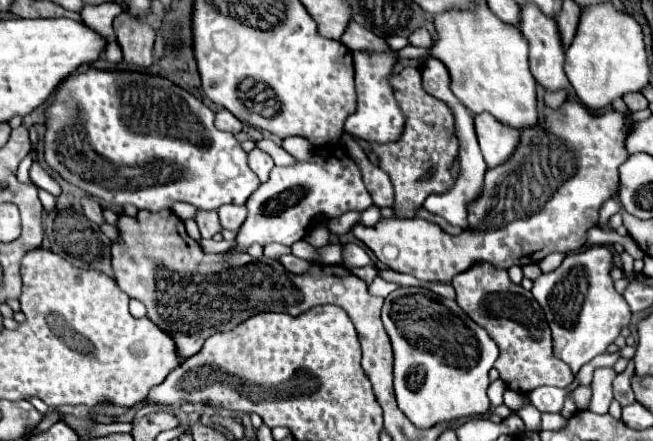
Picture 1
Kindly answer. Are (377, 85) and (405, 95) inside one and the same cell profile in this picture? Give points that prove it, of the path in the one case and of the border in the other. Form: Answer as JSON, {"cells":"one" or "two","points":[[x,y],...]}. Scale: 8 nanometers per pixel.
{"cells":"two","points":[[370,144],[371,142],[387,143],[397,141],[403,131],[405,117],[395,100],[393,89],[388,81],[392,73]]}

